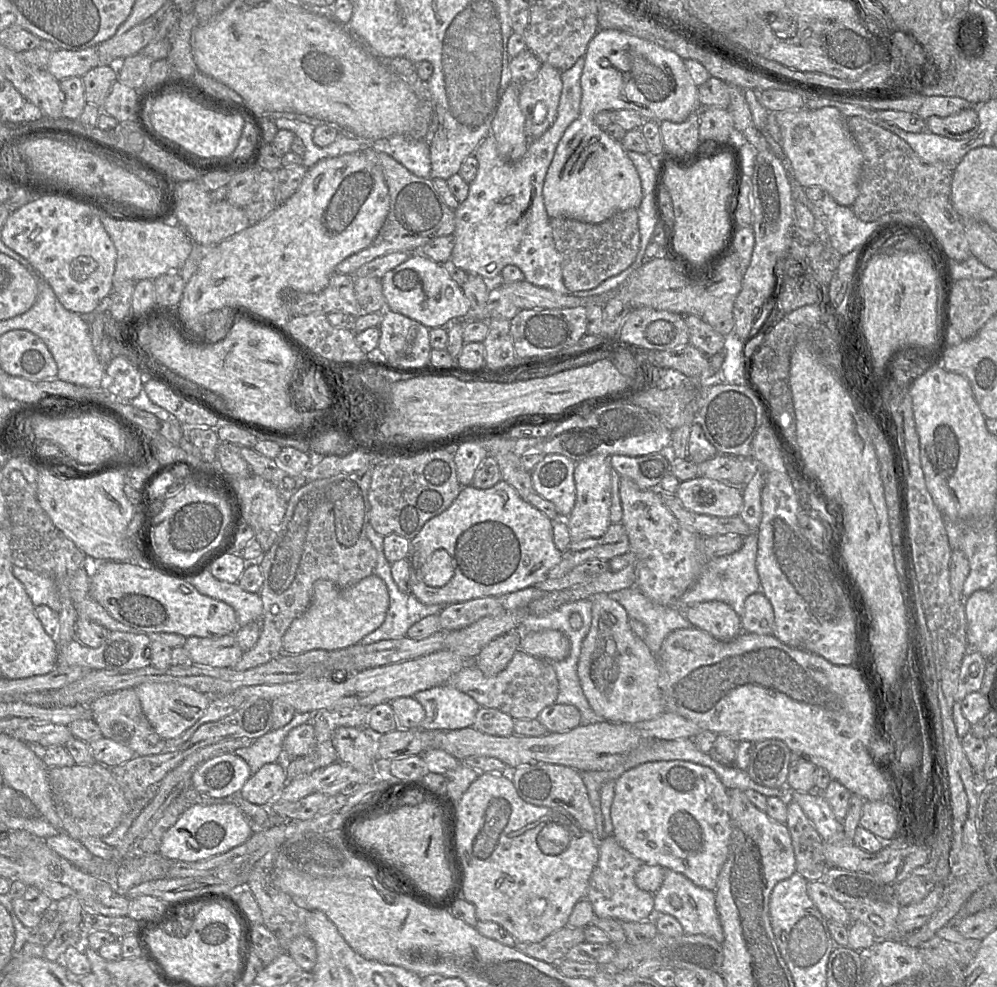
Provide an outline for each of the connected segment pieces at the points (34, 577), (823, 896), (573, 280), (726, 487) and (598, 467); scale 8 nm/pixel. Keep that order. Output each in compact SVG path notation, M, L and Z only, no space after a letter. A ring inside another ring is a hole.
M13 566L12 573L24 586L33 605L46 605L55 613L61 610L61 603L54 581L45 575L26 568Z
M822 880L808 882L807 894L827 920L834 920L845 926L852 923L849 913L831 896L828 887Z
M631 208L614 214L600 224L588 224L568 217L549 219L555 248L561 255L563 282L570 292L591 290L626 270L640 247L638 211Z
M705 477L680 482L676 495L687 510L716 517L737 516L743 505L741 487Z
M605 455L589 456L576 462L574 469L576 499L571 513L565 518L570 539L579 542L589 538L599 538L610 526L611 506L611 466Z

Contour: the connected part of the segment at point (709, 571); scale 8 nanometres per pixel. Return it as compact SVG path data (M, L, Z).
M755 532L743 537L743 545L737 552L709 560L702 568L694 585L671 608L685 611L701 602L721 601L730 605L742 618L746 598L753 593L760 592L761 584L756 570L757 550L758 542Z

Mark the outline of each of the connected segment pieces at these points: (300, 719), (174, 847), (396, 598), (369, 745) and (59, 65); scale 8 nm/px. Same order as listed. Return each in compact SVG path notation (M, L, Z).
M296 712L293 719L287 725L278 730L270 730L265 735L255 739L249 747L237 749L234 754L248 763L253 775L265 764L278 761L283 751L283 742L288 733L293 728L310 722L310 716Z
M196 804L189 807L162 836L158 853L169 860L197 862L244 844L256 828L235 804Z
M368 524L366 527L366 536L375 548L377 552L377 561L374 568L374 574L380 577L386 584L389 593L389 608L382 625L369 633L361 639L359 644L370 645L372 643L382 641L382 640L396 640L406 636L407 630L416 622L422 620L423 618L439 614L440 611L445 607L445 605L426 605L420 602L414 595L406 594L399 590L395 584L391 575L391 563L387 561L384 551L383 551L383 541L384 537L379 535L373 527Z
M339 727L333 732L332 742L340 763L366 768L376 760L376 742L363 728Z
M97 46L81 50L57 49L51 53L46 70L60 81L68 77L82 77L98 65Z

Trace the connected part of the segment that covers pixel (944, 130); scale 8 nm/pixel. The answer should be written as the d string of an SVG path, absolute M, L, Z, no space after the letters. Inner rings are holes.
M977 106L963 109L947 117L931 116L926 119L926 129L936 135L954 140L972 136L978 127Z

